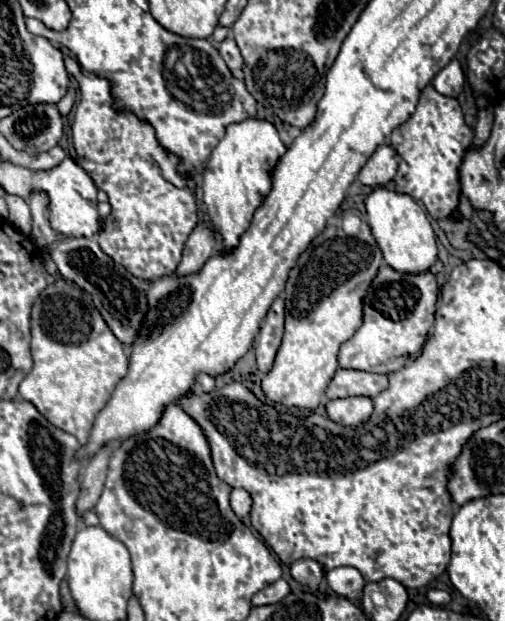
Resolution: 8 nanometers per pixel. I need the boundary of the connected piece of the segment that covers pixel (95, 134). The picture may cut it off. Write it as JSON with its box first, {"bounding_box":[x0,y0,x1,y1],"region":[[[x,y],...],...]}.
{"bounding_box":[72,75,198,281],"region":[[[82,75],[76,81],[80,85],[80,103],[76,107],[76,123],[72,125],[72,141],[76,145],[78,165],[92,177],[98,189],[106,191],[112,207],[112,213],[98,231],[98,243],[106,255],[140,279],[154,281],[172,275],[180,263],[184,243],[198,221],[194,205],[194,179],[186,179],[176,173],[176,157],[160,149],[154,129],[148,123],[142,123],[130,113],[116,113],[112,109],[110,83],[106,79]]]}

